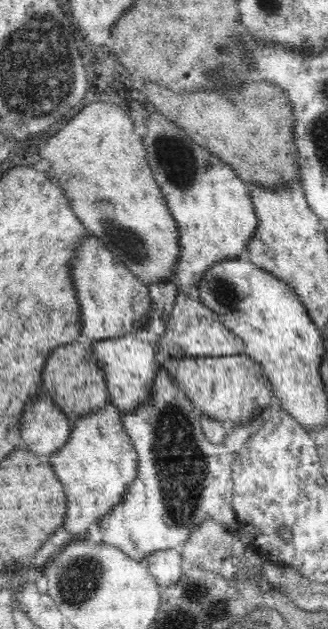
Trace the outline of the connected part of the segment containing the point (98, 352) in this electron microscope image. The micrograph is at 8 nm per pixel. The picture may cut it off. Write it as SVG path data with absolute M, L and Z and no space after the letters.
M129 334L108 338L104 341L95 341L91 344L91 349L99 371L107 378L109 402L120 411L130 411L136 409L145 399L149 399L148 396L157 378L157 372L163 369L161 359L156 359L159 346L153 345L147 339Z

